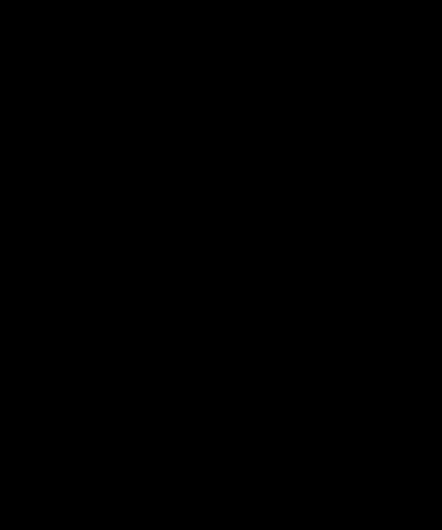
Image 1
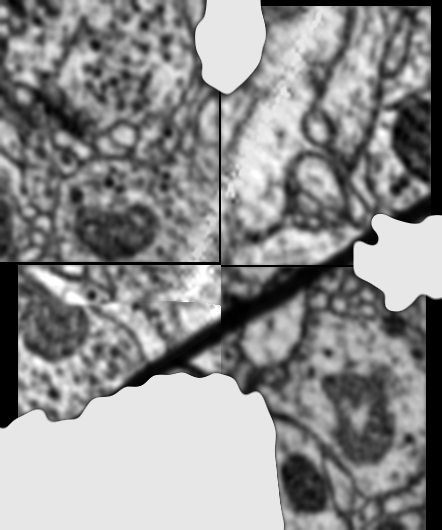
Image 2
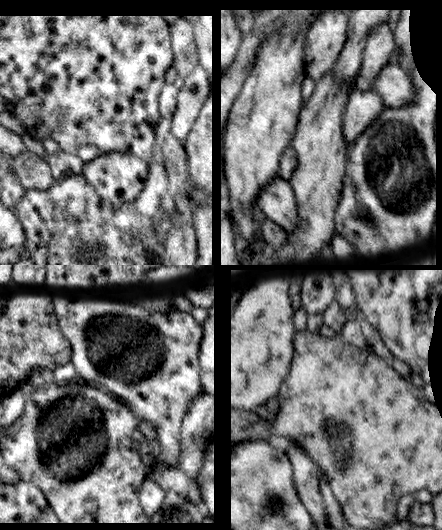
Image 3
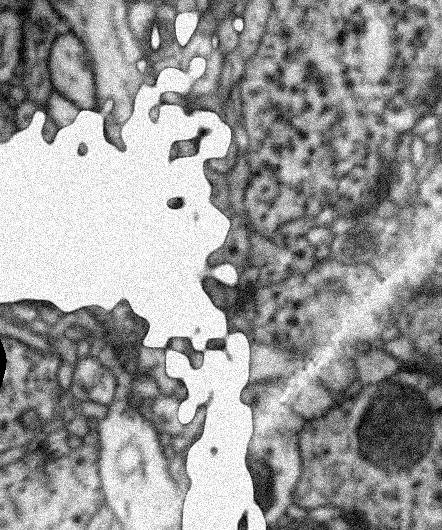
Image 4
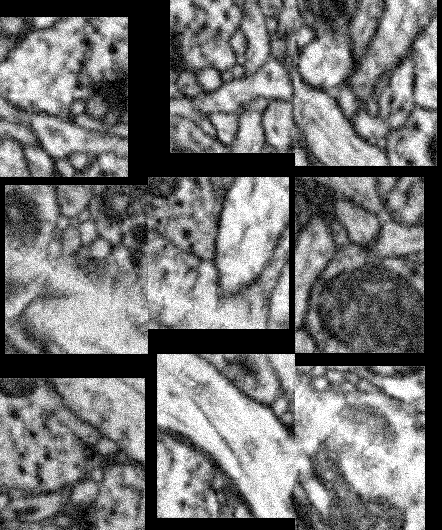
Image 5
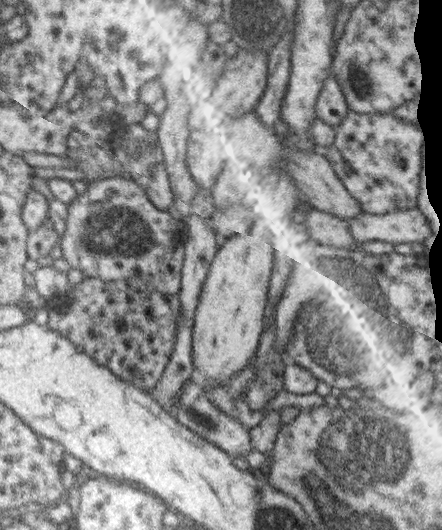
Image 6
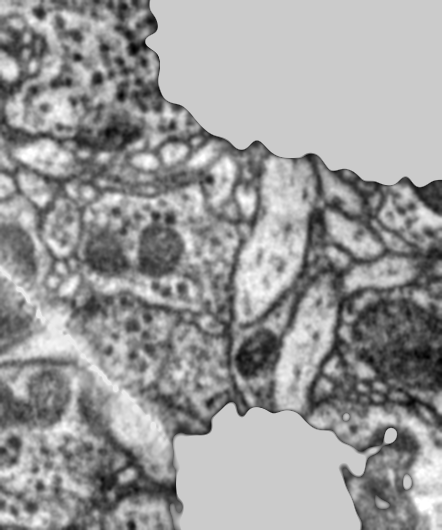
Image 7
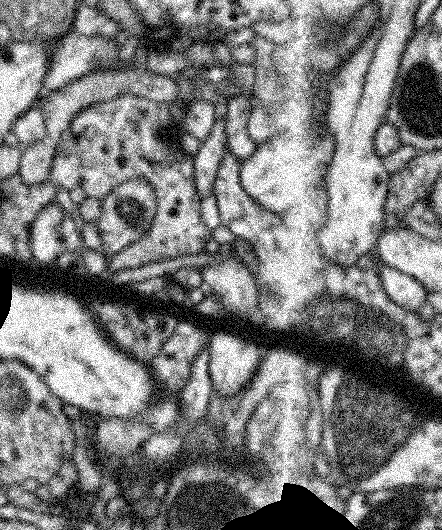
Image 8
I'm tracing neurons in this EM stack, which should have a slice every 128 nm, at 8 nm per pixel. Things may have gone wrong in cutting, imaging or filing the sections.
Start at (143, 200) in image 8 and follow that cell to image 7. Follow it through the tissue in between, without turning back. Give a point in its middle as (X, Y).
(168, 249)

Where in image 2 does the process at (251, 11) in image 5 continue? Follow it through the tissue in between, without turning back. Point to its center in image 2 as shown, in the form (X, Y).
(195, 5)

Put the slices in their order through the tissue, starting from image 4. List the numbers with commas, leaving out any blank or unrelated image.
4, 3, 2, 7, 5, 6, 8

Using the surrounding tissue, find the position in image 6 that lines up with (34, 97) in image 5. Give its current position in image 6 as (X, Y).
(22, 132)

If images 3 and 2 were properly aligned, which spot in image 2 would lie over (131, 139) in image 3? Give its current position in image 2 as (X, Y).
(160, 125)

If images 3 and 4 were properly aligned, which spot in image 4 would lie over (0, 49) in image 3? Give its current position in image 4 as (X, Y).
(411, 113)

